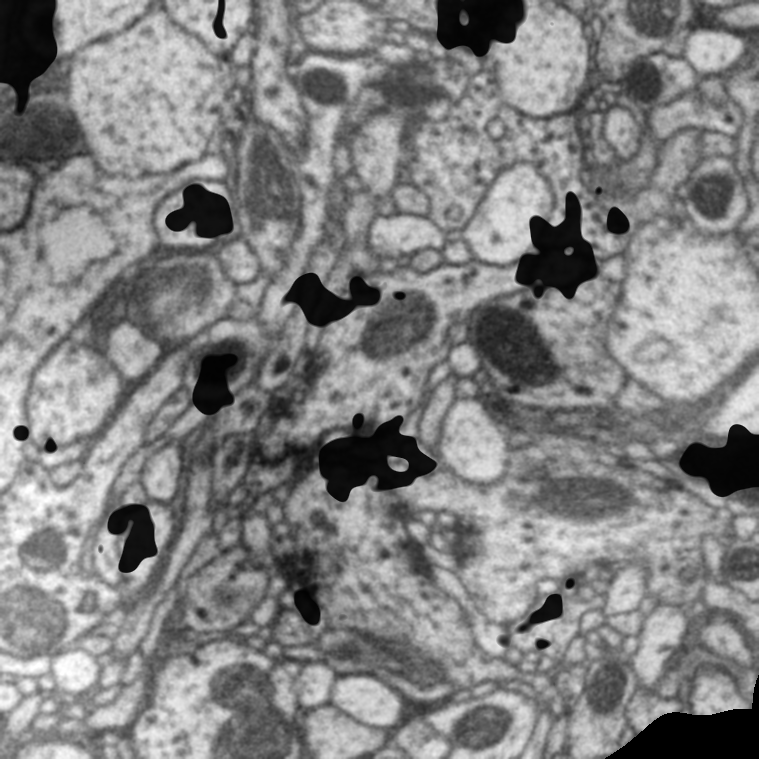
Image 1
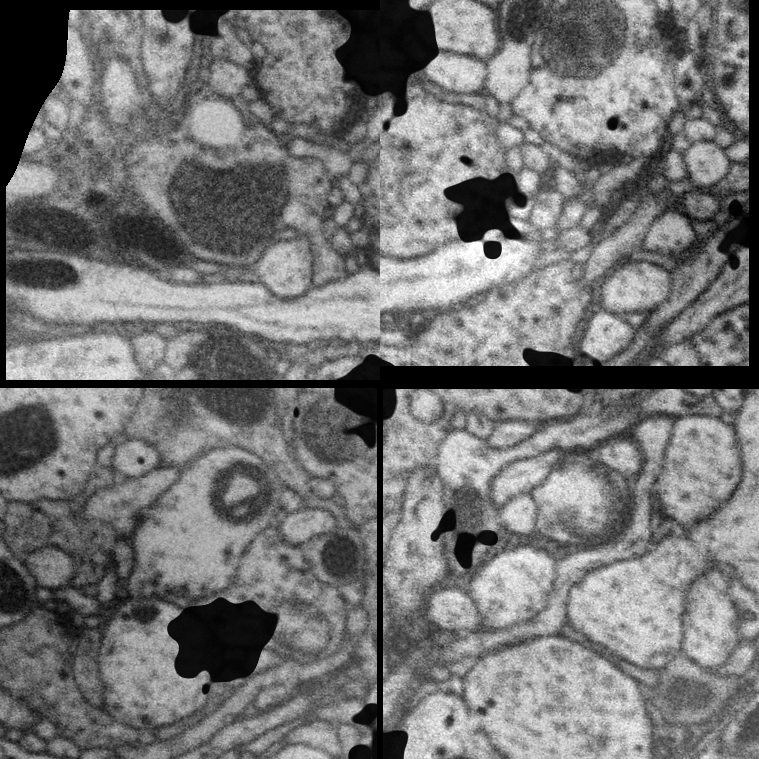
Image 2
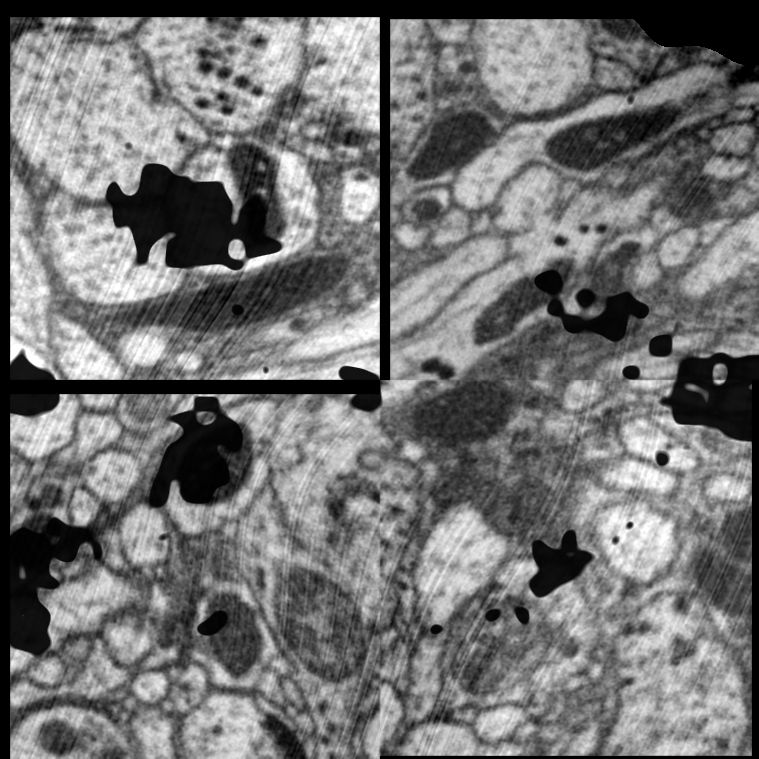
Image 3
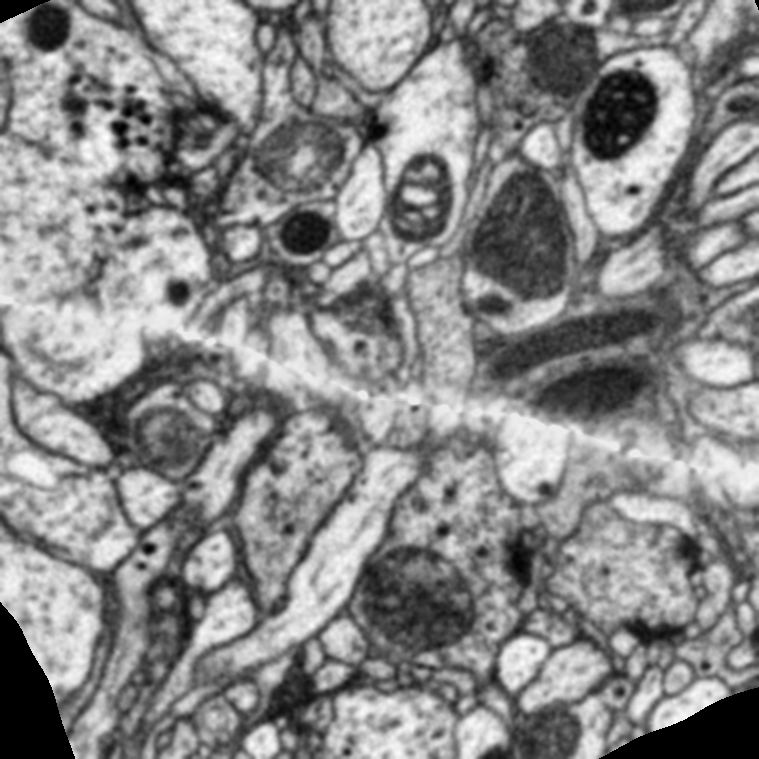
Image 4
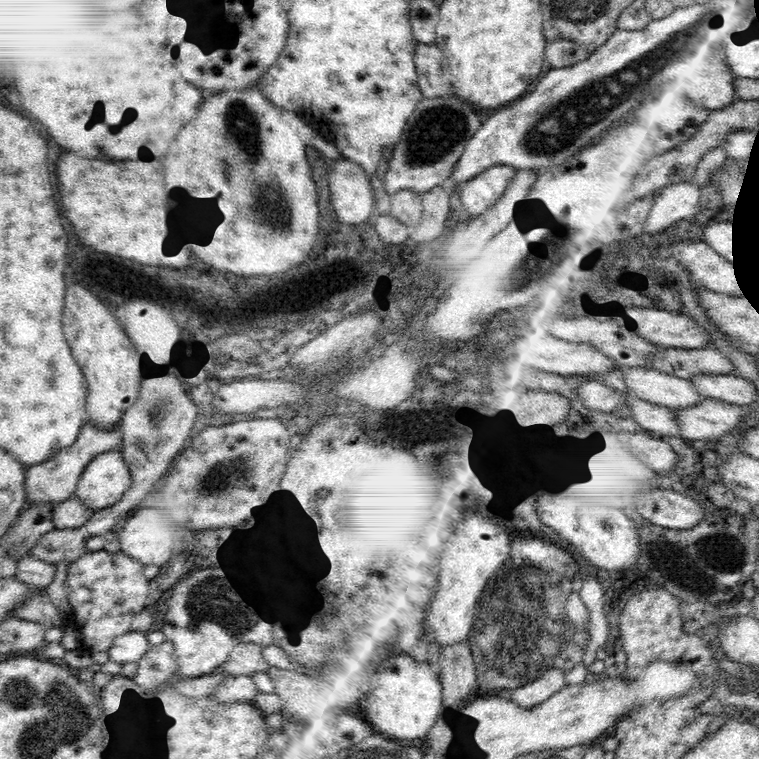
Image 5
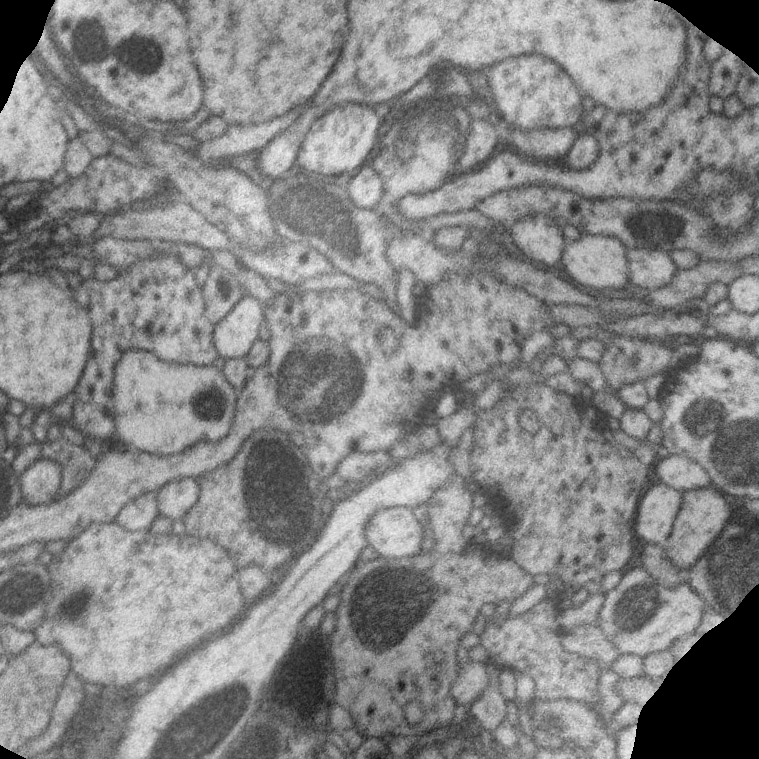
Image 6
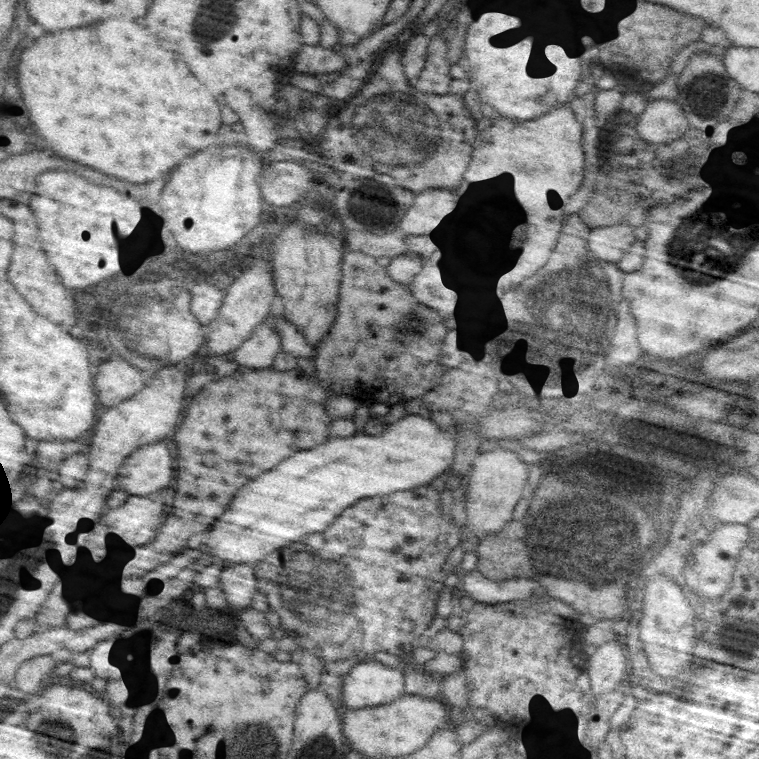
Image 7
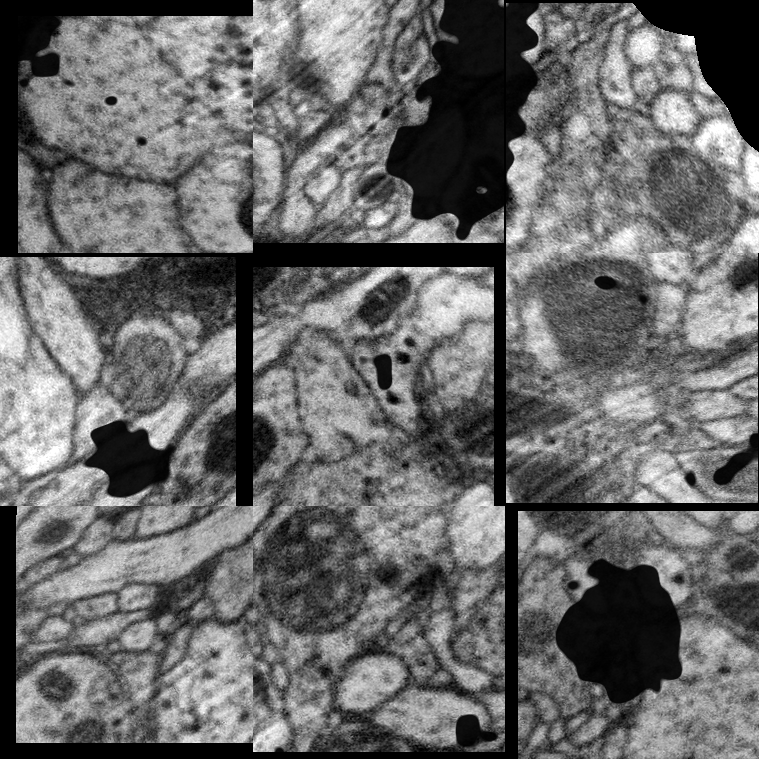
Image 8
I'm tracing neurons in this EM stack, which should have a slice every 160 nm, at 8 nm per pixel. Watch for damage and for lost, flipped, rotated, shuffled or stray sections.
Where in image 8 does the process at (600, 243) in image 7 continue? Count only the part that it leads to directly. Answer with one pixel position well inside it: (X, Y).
(670, 263)

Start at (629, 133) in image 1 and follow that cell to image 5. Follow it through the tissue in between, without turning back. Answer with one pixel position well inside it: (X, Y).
(710, 84)

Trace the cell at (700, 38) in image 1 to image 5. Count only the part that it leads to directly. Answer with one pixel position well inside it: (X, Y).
(754, 52)

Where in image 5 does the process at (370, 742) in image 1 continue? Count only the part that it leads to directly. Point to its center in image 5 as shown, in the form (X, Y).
(491, 733)

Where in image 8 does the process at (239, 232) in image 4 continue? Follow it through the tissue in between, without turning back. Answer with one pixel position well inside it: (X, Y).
(321, 184)

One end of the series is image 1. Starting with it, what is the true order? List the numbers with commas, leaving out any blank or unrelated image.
1, 6, 2, 7, 4, 8, 3, 5

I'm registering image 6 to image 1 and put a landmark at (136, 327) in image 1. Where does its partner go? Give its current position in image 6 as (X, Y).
(450, 129)

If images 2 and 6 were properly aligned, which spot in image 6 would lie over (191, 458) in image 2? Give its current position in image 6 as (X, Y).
(197, 467)

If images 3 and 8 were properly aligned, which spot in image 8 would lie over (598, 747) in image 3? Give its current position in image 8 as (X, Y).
(622, 734)

